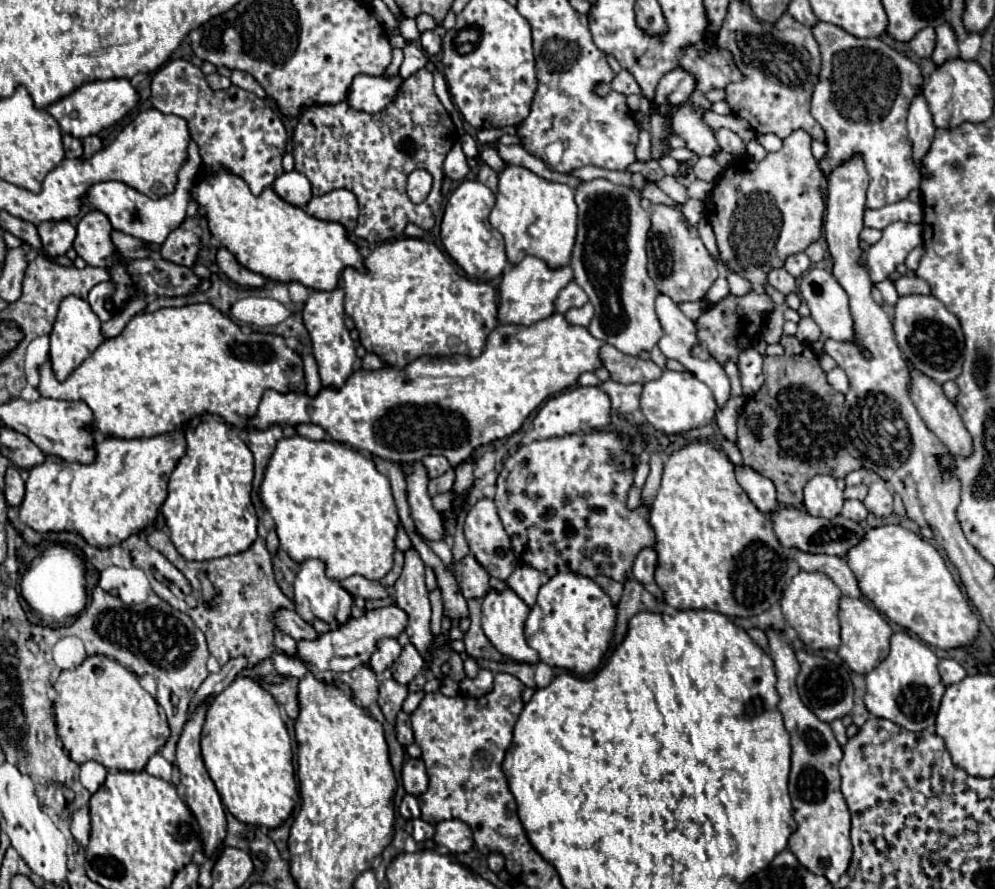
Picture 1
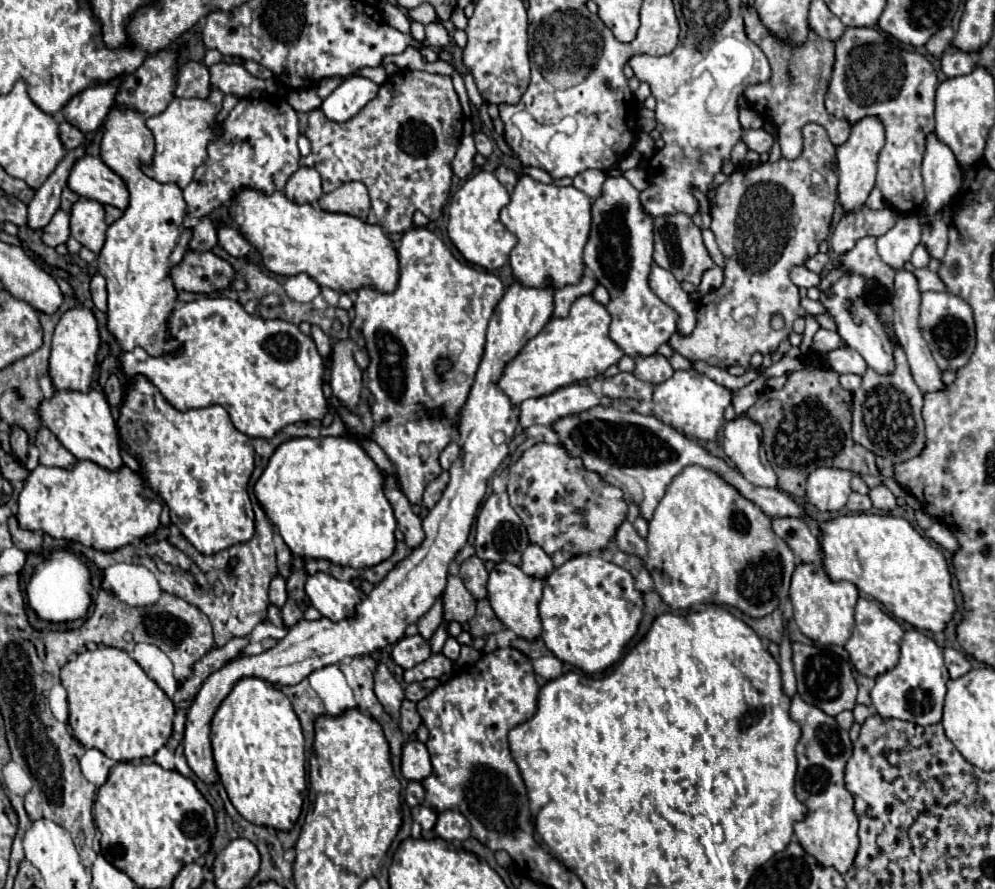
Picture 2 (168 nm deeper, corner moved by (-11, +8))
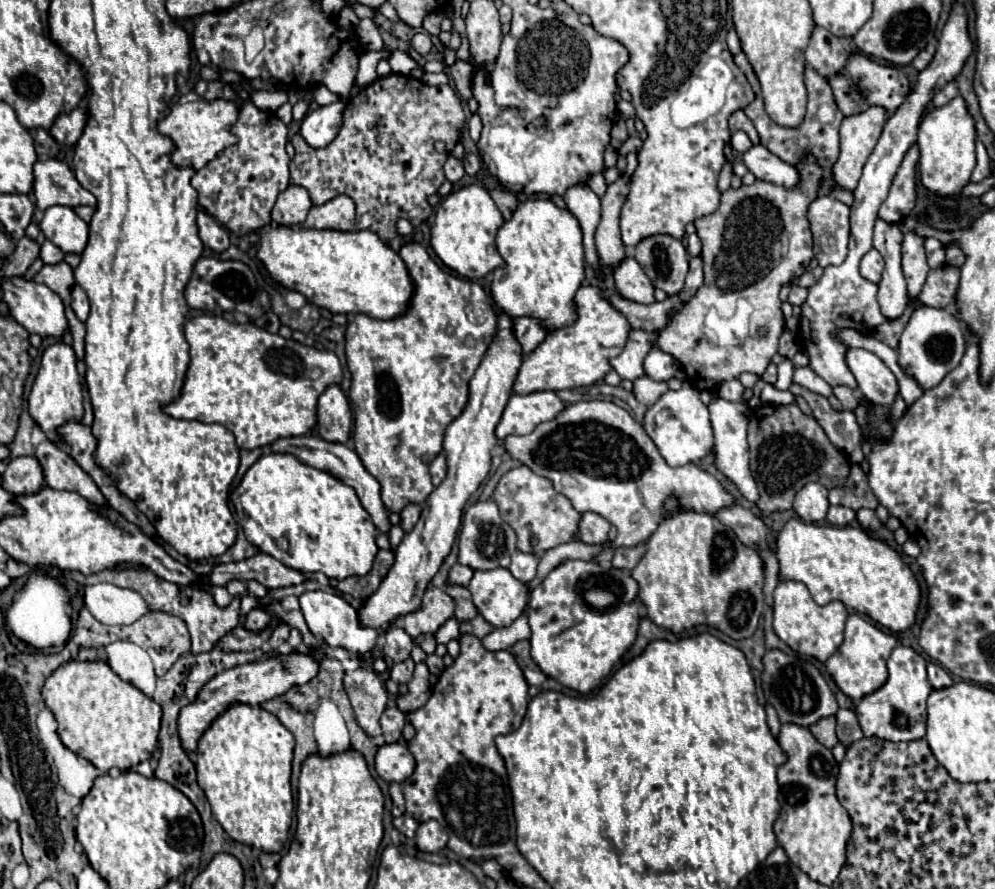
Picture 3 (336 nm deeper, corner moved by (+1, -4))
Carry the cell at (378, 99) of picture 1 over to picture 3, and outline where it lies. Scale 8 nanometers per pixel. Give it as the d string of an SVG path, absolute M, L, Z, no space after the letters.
M338 100L328 106L318 106L302 120L300 134L312 148L322 148L338 136L342 128L342 112L346 110L346 102Z

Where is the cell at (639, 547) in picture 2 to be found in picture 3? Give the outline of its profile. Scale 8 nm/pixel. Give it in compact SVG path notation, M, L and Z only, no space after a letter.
M584 512L582 520L580 520L580 528L578 528L578 538L586 544L600 546L600 544L608 542L608 530L610 530L608 520L604 520L602 516L598 516L594 512Z

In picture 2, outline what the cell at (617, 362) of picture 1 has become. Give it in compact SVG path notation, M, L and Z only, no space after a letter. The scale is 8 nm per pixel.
M654 354L654 356L648 356L648 358L646 356L636 358L634 376L644 380L644 382L650 382L650 384L656 386L656 384L668 380L672 374L674 374L674 370L662 354Z

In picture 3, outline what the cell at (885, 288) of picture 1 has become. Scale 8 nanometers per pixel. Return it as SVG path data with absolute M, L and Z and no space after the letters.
M848 348L846 364L858 382L858 390L868 400L882 406L892 406L898 382L876 354L862 348Z

